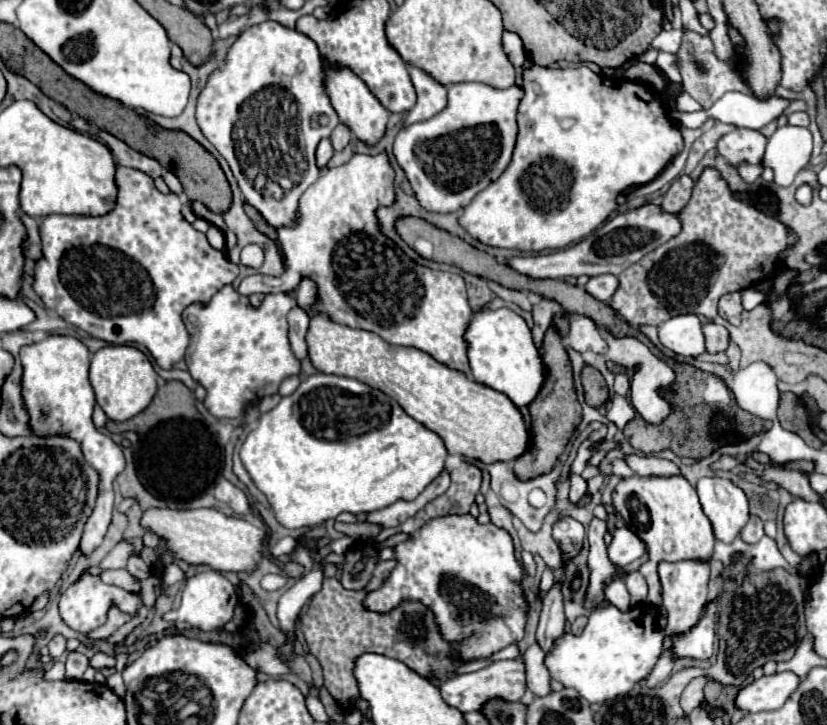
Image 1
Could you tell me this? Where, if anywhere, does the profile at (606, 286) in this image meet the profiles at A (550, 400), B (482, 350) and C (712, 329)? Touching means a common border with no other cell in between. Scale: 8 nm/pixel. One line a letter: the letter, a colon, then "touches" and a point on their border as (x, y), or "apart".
A: apart
B: apart
C: apart

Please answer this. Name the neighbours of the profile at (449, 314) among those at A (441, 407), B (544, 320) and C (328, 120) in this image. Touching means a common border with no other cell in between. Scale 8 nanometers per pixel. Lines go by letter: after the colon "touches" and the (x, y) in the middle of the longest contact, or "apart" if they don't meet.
A: touches (399, 345)
B: apart
C: touches (298, 205)

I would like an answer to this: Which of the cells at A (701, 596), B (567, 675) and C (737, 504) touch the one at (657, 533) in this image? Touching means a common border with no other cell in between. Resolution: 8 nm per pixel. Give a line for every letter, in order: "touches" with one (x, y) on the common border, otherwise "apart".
A: touches (661, 581)
B: touches (656, 616)
C: touches (705, 514)

